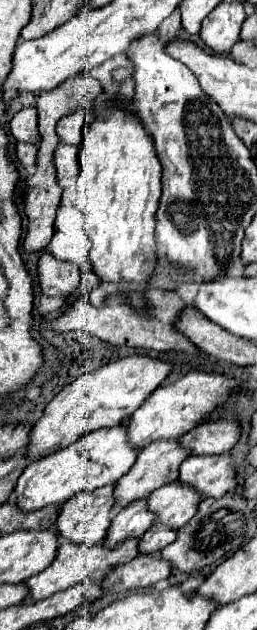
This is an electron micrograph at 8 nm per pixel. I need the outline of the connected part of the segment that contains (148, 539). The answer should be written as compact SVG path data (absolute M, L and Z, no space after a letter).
M154 522L148 532L140 538L140 552L144 554L156 554L160 552L164 546L172 544L176 540L176 530L162 524L162 522Z

